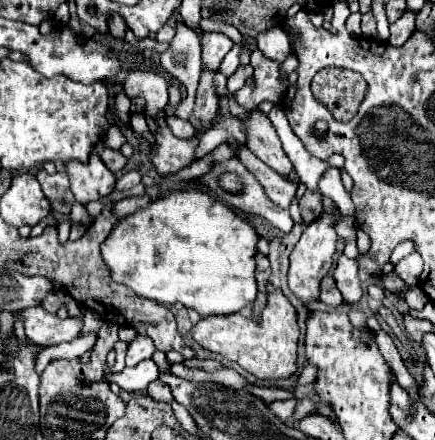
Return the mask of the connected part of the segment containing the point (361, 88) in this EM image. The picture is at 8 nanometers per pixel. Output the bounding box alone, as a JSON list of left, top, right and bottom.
[311,67,367,121]

